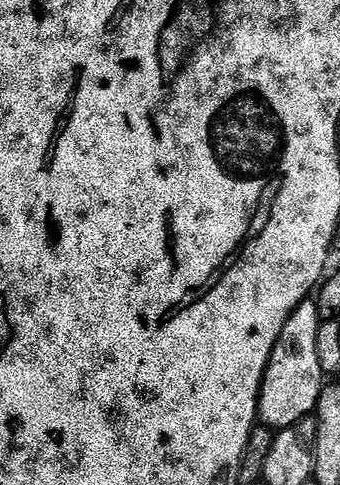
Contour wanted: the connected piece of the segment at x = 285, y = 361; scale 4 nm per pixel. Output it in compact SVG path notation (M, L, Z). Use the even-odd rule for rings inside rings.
M307 301L295 309L284 329L280 329L280 337L272 349L258 398L258 417L267 428L281 429L296 425L296 421L307 418L318 406L324 376L316 354L316 333L320 333L322 322L317 302Z

